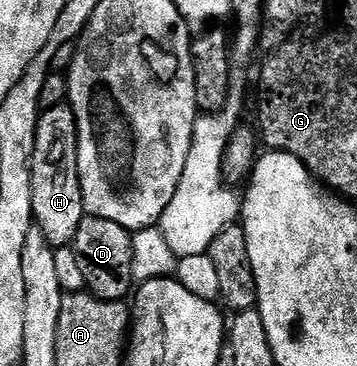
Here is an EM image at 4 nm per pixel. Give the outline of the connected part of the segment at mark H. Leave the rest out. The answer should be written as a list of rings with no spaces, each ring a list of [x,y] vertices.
[[[67,104],[47,107],[38,120],[32,157],[32,216],[35,225],[54,248],[72,246],[85,215],[78,172],[76,117]]]

